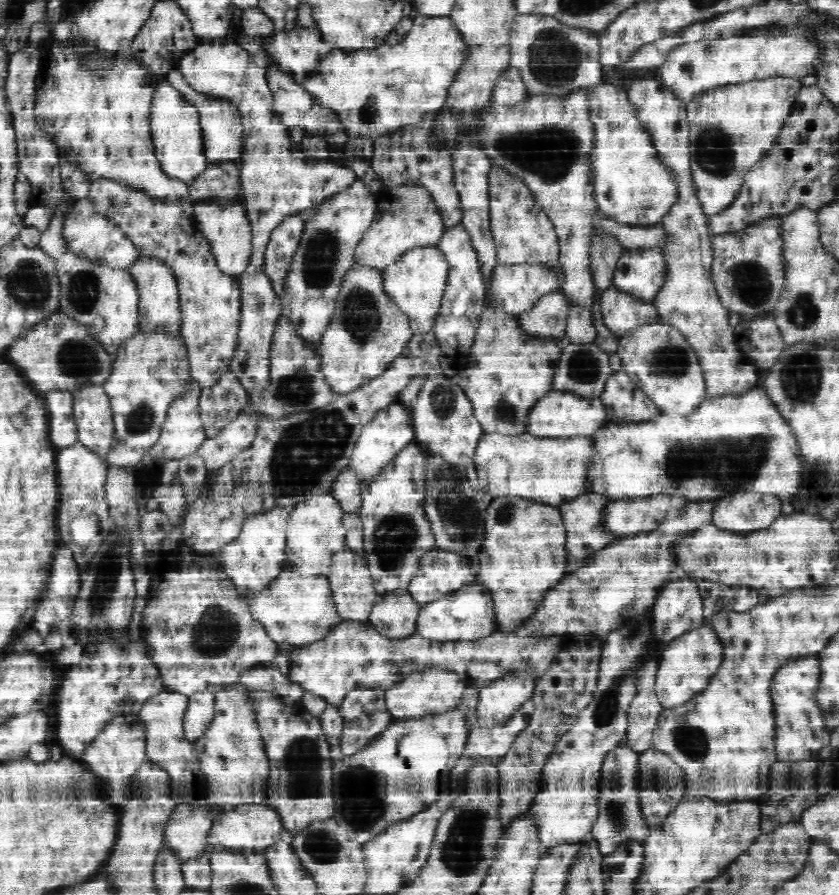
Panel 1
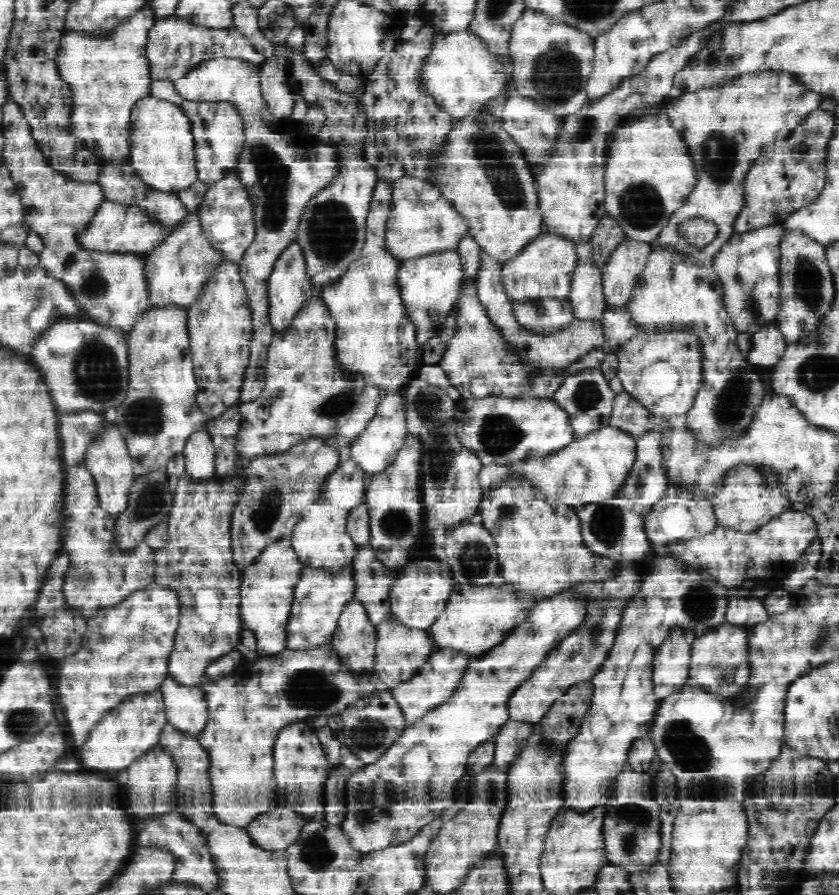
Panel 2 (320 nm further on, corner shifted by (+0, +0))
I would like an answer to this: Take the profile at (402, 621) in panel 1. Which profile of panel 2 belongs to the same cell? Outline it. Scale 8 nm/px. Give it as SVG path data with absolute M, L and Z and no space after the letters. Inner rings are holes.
M391 612L390 616L386 617L380 624L377 624L376 635L374 668L376 668L376 673L378 673L380 680L386 682L381 687L378 686L378 691L388 690L400 680L408 680L420 668L428 665L430 650L436 650L436 646L432 646L434 642L428 637L427 630L410 628L402 623L400 619L394 618L394 614L391 614Z

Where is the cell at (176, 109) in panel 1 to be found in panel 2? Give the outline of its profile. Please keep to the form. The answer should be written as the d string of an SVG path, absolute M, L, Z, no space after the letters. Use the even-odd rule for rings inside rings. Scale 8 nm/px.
M148 95L132 108L131 160L146 184L162 191L178 192L198 180L192 121L180 105Z

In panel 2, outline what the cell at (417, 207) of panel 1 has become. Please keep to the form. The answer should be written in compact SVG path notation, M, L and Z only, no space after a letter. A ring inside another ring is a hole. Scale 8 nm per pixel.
M411 176L392 182L393 195L385 234L385 250L399 260L421 257L430 253L456 249L464 233L468 233L466 219L446 200L433 183Z

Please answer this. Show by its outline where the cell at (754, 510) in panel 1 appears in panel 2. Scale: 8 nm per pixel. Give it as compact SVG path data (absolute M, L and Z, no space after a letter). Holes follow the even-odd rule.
M741 465L732 468L732 471L728 472L718 487L719 490L716 495L710 500L717 524L734 528L734 530L742 530L742 532L747 533L754 532L792 506L791 500L784 497L775 474L768 467Z

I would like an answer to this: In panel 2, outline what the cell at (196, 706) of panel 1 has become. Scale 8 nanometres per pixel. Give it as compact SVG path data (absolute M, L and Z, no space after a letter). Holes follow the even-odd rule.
M169 676L160 686L160 692L168 723L197 737L208 722L208 703L201 687L182 686Z

